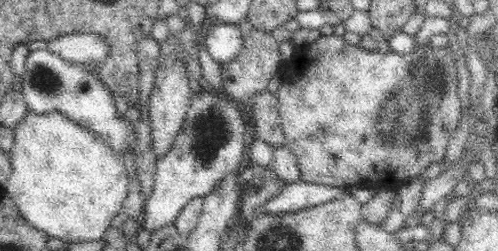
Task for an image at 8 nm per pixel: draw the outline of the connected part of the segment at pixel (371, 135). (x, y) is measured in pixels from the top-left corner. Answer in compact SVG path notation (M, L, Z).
M336 35L322 36L312 43L305 43L297 50L293 62L284 62L281 69L282 86L276 92L278 100L278 111L280 112L280 123L282 126L284 145L295 155L298 168L298 180L307 184L323 185L327 187L347 187L363 186L371 190L387 190L393 186L399 186L399 182L407 182L412 179L421 178L421 174L435 162L441 162L443 156L437 156L433 148L429 148L429 142L441 144L445 140L445 150L449 146L449 136L447 130L443 128L443 136L437 128L437 122L445 124L445 84L458 84L457 70L454 65L455 59L449 55L447 49L429 49L427 44L419 44L410 55L397 55L393 51L390 53L377 54L376 51L368 51L360 45L347 43L343 37Z

